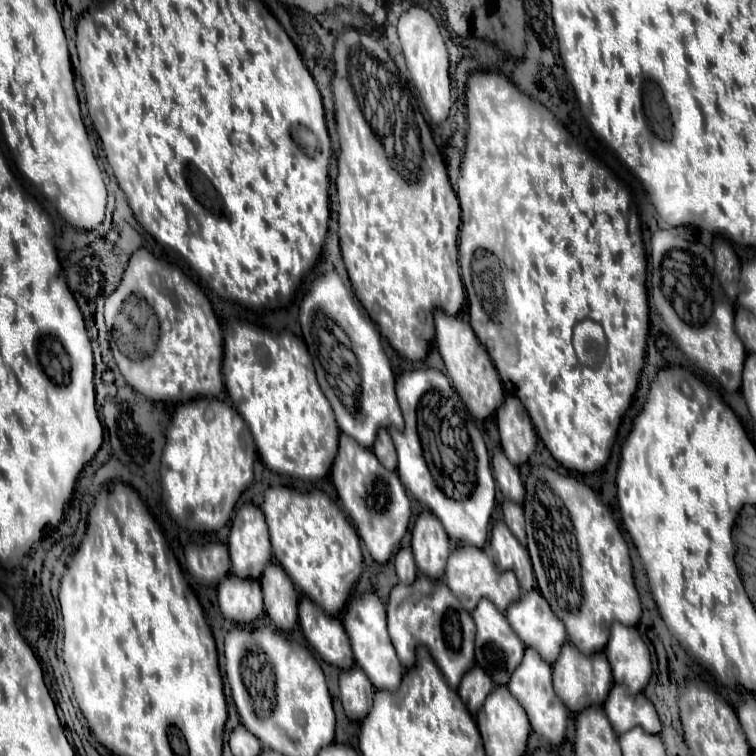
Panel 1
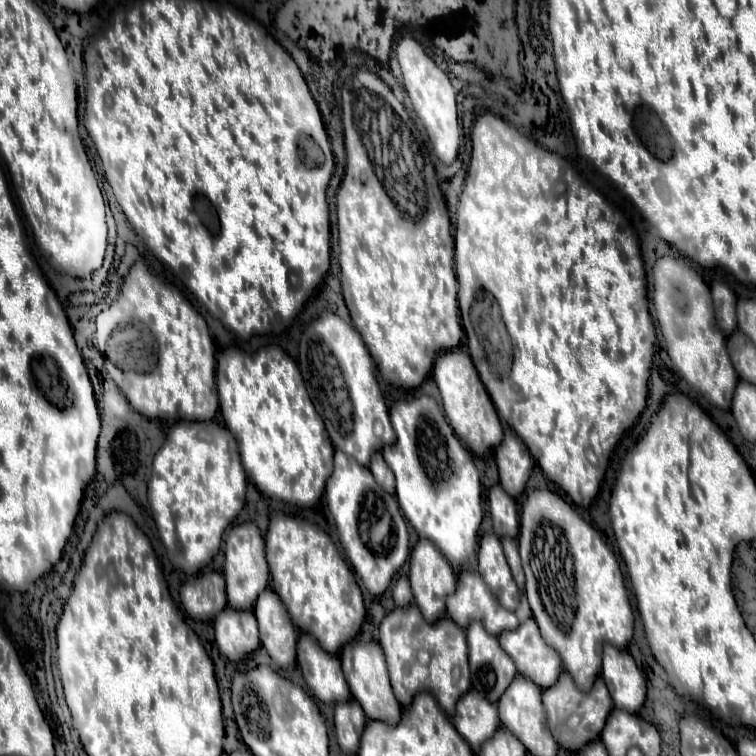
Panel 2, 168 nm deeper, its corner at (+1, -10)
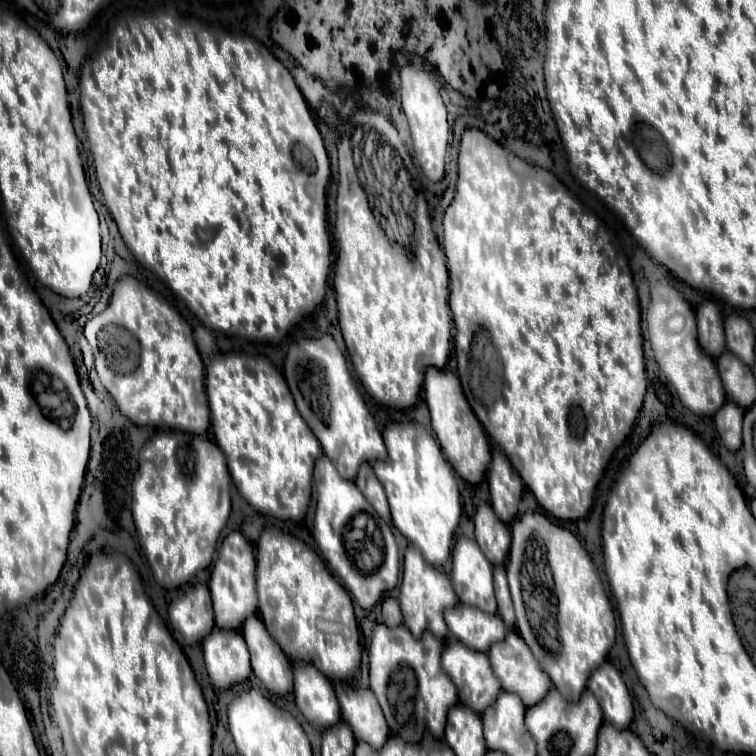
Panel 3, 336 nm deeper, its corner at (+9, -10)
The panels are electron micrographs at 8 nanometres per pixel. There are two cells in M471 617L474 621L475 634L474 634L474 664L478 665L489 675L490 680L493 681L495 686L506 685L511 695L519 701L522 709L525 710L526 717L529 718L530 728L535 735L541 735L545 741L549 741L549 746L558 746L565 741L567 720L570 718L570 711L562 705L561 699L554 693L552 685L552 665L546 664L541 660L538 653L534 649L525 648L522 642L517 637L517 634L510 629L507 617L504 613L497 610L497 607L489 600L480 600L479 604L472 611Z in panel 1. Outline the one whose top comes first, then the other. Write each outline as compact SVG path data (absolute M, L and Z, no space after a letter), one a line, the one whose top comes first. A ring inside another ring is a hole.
M480 600L472 611L471 617L474 621L474 664L478 665L489 675L495 686L506 685L512 677L513 671L517 669L526 651L525 646L510 629L507 617L497 610L497 607L489 600Z
M526 648L520 665L513 671L512 677L509 679L509 682L507 682L506 686L511 692L511 695L522 705L522 709L525 710L526 717L529 718L533 735L536 733L537 735L541 735L545 741L549 741L549 746L551 747L564 743L566 736L565 731L568 724L567 720L570 718L571 714L565 705L562 705L561 699L554 693L552 685L552 665L542 661L538 653L534 652L534 649Z

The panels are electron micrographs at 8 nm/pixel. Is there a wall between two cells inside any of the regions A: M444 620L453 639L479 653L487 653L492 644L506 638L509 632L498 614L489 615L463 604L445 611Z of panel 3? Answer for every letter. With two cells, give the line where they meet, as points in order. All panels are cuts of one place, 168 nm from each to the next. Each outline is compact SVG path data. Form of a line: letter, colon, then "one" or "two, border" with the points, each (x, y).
A: one

